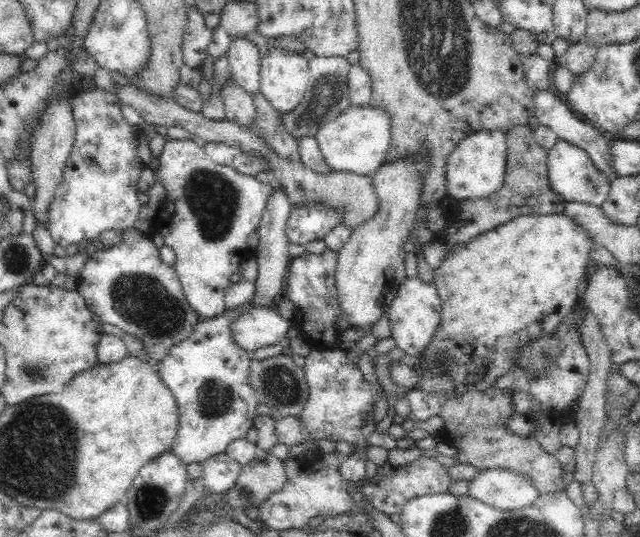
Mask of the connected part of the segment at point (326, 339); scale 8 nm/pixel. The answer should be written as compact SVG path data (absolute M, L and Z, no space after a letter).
M326 249L320 254L313 254L310 252L305 252L303 255L294 257L289 263L287 277L287 284L289 284L289 289L285 294L285 298L292 302L295 308L295 323L300 329L301 339L303 339L309 348L319 349L323 351L325 349L337 349L338 348L338 337L336 323L334 319L336 315L343 316L343 309L339 306L339 291L337 291L337 286L335 286L335 270L337 265L338 251Z

